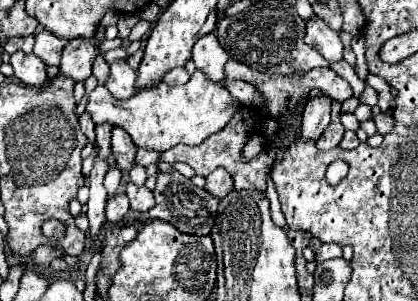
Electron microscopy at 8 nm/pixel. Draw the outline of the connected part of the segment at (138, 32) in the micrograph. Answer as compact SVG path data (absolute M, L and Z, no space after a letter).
M139 18L139 22L131 28L131 34L129 34L129 40L133 42L133 40L141 40L147 32L149 32L149 28L151 28L151 22L147 22L147 20L143 20L143 18Z

